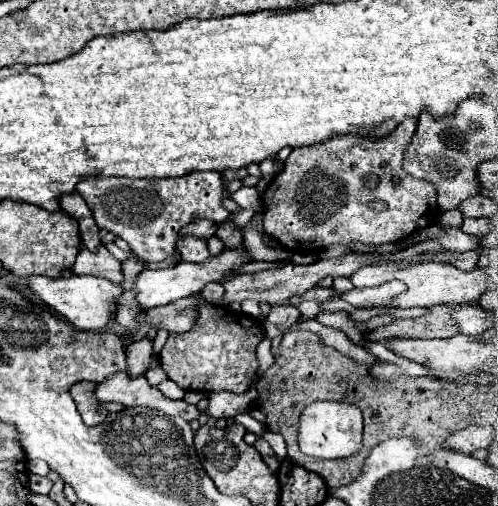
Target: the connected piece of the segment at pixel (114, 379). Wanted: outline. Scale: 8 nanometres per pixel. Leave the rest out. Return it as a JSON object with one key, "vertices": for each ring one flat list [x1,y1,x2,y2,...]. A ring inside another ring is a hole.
{"vertices":[[118,371,108,375,102,383,96,385,94,395,98,397,98,401,114,401,126,407,136,407,136,405,152,407,168,415,180,415,186,421,192,421,200,415,200,411,194,405,164,397,158,389,148,385,144,375,134,377,128,371]]}

